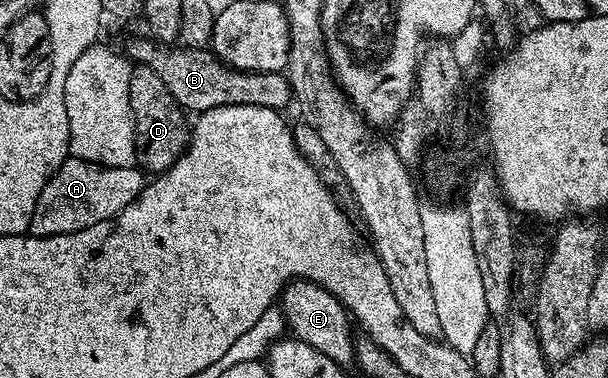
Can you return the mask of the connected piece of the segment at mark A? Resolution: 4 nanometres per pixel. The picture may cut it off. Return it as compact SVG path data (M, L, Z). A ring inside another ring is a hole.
M68 159L51 175L44 191L40 191L36 211L32 211L29 232L36 237L51 237L80 231L84 227L92 227L92 223L112 219L138 198L143 184L141 168L104 167L91 161Z

